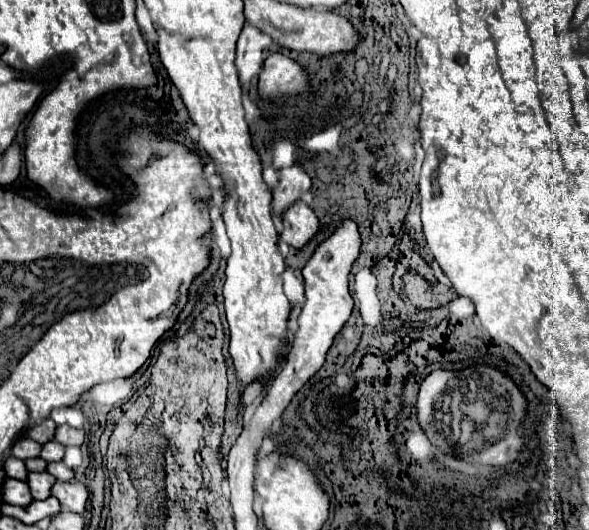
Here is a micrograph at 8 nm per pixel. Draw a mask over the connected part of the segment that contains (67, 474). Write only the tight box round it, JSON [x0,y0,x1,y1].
[47,461,75,481]

